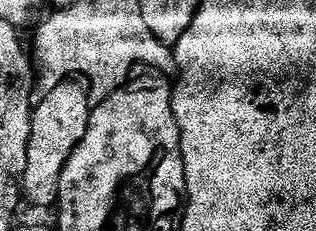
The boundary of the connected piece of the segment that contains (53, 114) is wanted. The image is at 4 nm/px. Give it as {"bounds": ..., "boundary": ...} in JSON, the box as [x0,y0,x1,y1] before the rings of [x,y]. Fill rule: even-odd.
{"bounds":[21,79,93,205],"boundary":[[[63,79],[44,95],[34,106],[31,115],[31,130],[27,144],[27,162],[25,175],[21,182],[21,193],[35,205],[56,204],[61,183],[61,171],[65,171],[65,163],[69,163],[69,155],[75,145],[81,143],[85,131],[89,127],[89,119],[93,108],[89,93],[82,84],[71,79]]]}

